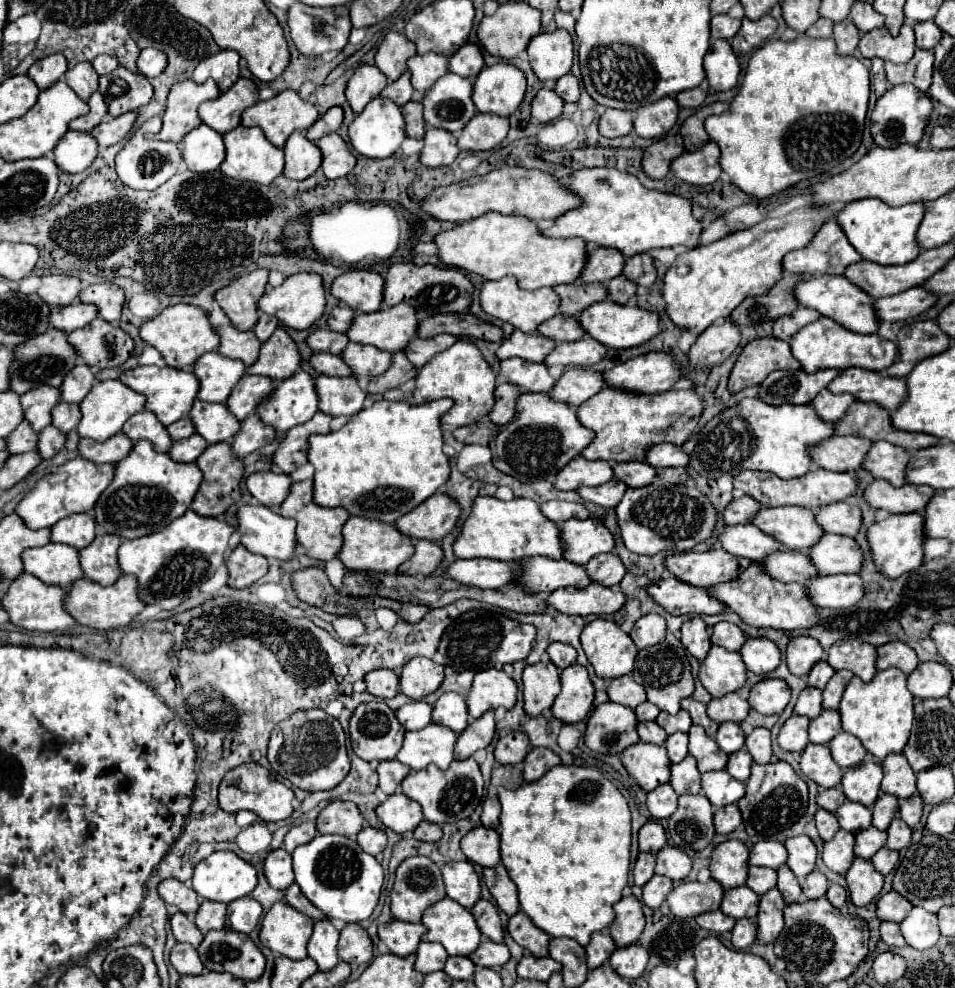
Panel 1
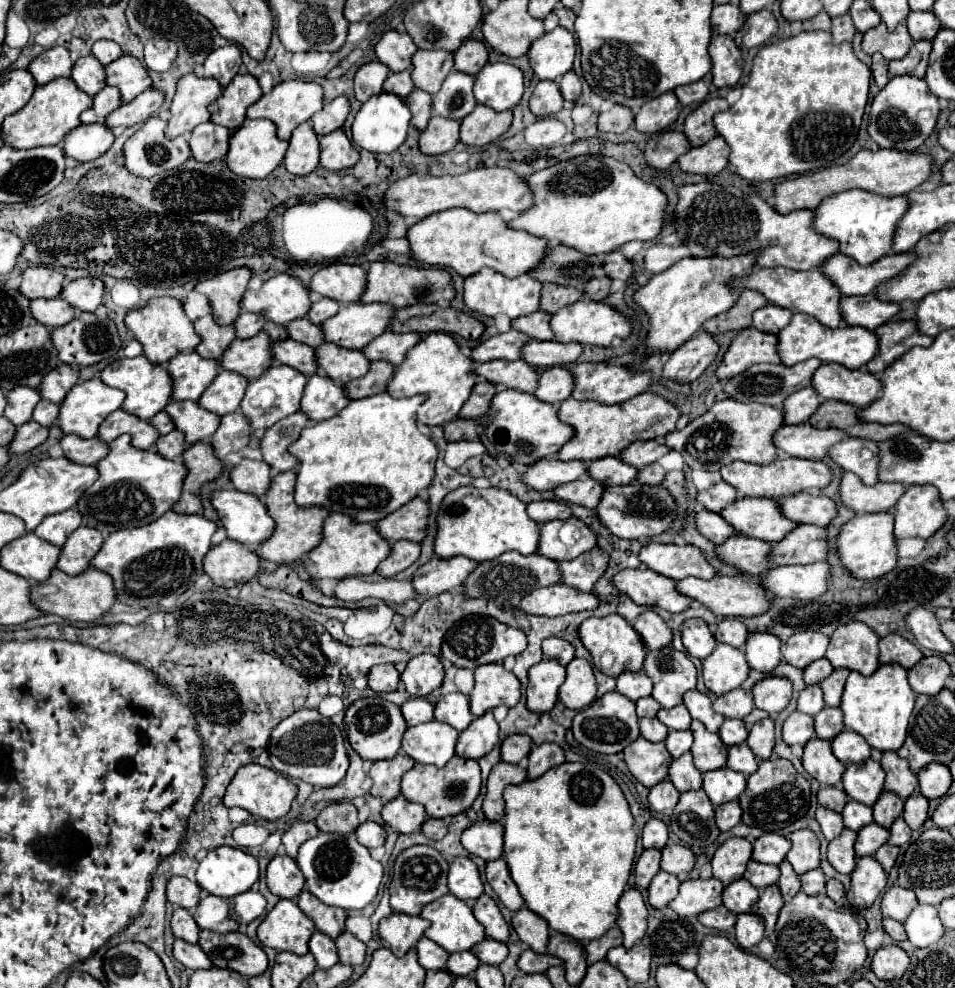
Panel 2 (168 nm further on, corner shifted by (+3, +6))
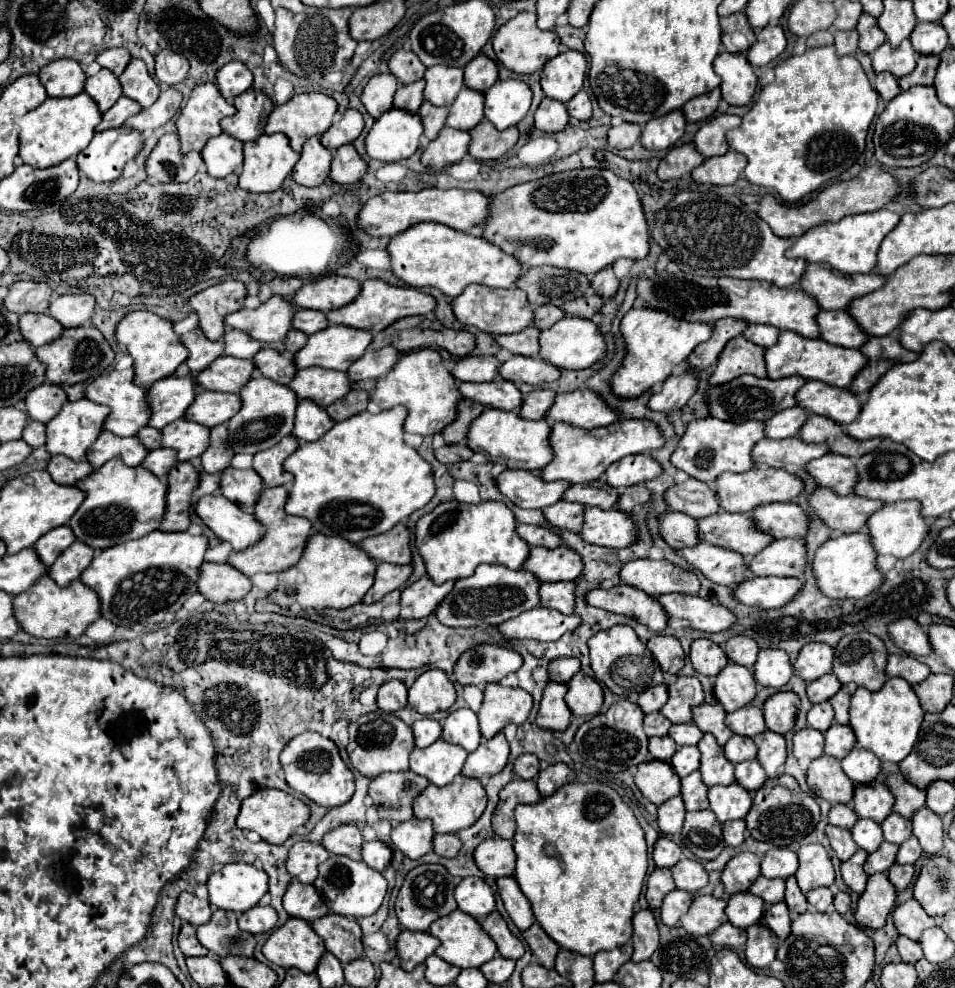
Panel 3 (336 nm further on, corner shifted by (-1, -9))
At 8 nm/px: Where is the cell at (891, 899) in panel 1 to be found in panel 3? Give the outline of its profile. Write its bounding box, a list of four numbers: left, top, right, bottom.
[893,899,935,941]

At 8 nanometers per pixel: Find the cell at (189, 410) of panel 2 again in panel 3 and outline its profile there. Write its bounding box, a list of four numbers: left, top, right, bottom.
[163,419,211,461]

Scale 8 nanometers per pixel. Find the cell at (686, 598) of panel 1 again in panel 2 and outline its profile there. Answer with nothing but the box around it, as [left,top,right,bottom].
[611,568,691,612]

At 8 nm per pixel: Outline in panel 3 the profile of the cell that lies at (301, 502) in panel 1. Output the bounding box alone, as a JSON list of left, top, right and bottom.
[227,487,313,577]

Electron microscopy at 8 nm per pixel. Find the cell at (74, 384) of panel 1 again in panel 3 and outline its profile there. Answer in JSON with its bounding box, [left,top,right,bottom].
[25,383,69,423]

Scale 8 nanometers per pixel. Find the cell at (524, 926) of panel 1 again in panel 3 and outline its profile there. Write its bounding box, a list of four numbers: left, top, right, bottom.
[523,923,559,969]

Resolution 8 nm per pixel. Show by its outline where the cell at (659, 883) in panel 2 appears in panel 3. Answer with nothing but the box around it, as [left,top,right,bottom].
[661,889,693,927]

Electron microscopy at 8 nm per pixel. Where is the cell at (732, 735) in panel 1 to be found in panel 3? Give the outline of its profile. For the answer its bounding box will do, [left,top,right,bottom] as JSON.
[723,735,757,763]

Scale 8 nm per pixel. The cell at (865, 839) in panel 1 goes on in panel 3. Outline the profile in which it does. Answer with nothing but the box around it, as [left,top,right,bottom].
[865,841,897,875]

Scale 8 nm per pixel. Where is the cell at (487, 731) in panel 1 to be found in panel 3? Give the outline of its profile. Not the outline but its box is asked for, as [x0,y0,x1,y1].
[463,733,509,777]

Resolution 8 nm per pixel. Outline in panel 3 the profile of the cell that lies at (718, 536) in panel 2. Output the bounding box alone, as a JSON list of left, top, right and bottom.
[659,511,701,549]

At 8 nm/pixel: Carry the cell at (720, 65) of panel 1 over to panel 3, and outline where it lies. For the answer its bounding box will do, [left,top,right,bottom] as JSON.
[713,53,757,105]

